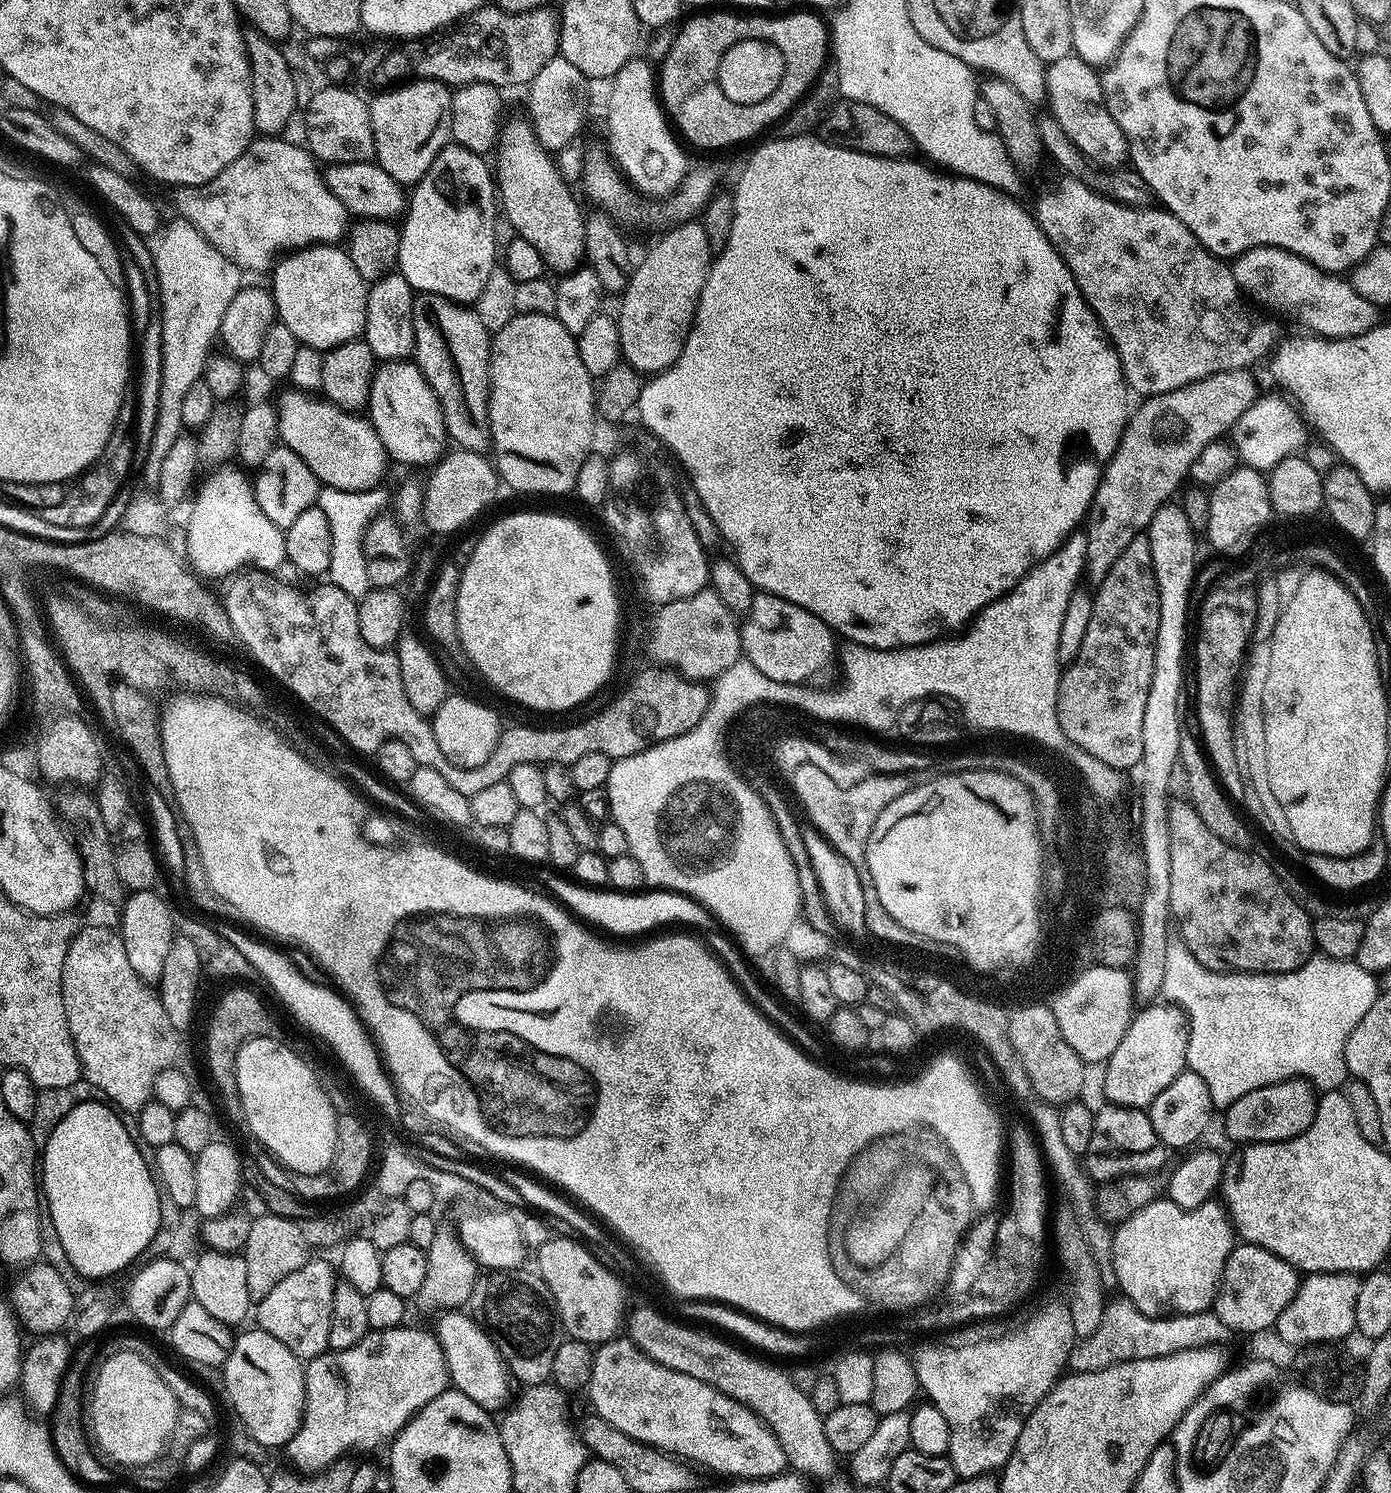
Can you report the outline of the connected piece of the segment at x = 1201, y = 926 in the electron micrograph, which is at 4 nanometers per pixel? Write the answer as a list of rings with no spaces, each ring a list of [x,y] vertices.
[[[1173,799],[1167,805],[1166,815],[1169,818],[1170,830],[1170,906],[1172,907],[1172,917],[1175,927],[1178,927],[1178,935],[1184,939],[1190,954],[1202,966],[1206,966],[1211,972],[1293,972],[1305,964],[1314,954],[1314,941],[1312,938],[1313,917],[1308,911],[1297,902],[1295,895],[1280,883],[1279,876],[1276,875],[1275,867],[1267,864],[1260,856],[1255,856],[1252,850],[1234,848],[1218,838],[1213,831],[1206,828],[1202,818],[1192,809],[1187,799]]]

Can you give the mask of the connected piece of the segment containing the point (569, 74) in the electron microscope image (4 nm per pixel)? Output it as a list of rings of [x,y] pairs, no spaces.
[[[557,54],[538,74],[531,84],[527,85],[528,116],[532,126],[532,133],[536,140],[549,153],[556,154],[559,148],[564,148],[580,132],[584,124],[584,107],[588,104],[588,77],[574,66],[574,62],[566,62],[566,58]]]

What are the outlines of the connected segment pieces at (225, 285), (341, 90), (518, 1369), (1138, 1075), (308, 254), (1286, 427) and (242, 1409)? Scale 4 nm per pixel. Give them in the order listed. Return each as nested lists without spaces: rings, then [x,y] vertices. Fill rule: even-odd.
[[[179,218],[168,229],[163,229],[159,237],[160,245],[155,245],[156,273],[160,283],[160,317],[162,318],[162,366],[160,374],[166,374],[166,396],[178,396],[182,392],[170,392],[172,388],[184,390],[194,386],[192,380],[192,364],[198,364],[196,358],[209,358],[209,352],[202,352],[202,332],[219,333],[222,326],[222,314],[226,314],[226,306],[234,302],[234,294],[242,287],[242,269],[232,260],[227,260],[200,231],[188,221]]]
[[[348,86],[323,87],[309,98],[308,109],[304,112],[304,136],[308,139],[308,151],[324,166],[371,161],[376,155],[376,147],[369,101],[363,100],[358,93],[351,92]]]
[[[492,1270],[477,1275],[466,1308],[473,1322],[496,1344],[511,1379],[531,1386],[551,1381],[554,1353],[560,1345],[562,1329],[546,1282],[535,1271],[524,1271]]]
[[[1152,1002],[1133,1015],[1126,1034],[1122,1034],[1122,1042],[1118,1042],[1118,1050],[1106,1063],[1104,1068],[1104,1100],[1110,1104],[1121,1104],[1127,1108],[1147,1109],[1149,1104],[1178,1078],[1180,1072],[1185,1071],[1188,1062],[1188,1017],[1184,1009],[1172,1002]]]
[[[317,244],[301,248],[285,255],[270,275],[270,291],[279,323],[294,333],[301,346],[327,350],[363,337],[369,285],[354,270],[354,262],[350,262],[343,247]]]
[[[1261,395],[1232,428],[1230,443],[1247,467],[1270,470],[1282,462],[1282,458],[1297,455],[1310,440],[1303,415],[1297,411],[1291,399],[1280,396]]]
[[[252,1326],[249,1332],[244,1332],[235,1337],[232,1349],[222,1365],[224,1373],[224,1389],[228,1400],[236,1411],[239,1423],[250,1433],[263,1448],[275,1450],[283,1449],[294,1438],[300,1429],[300,1420],[304,1416],[304,1370],[305,1365],[297,1356],[290,1354],[278,1338],[266,1334],[258,1326]]]

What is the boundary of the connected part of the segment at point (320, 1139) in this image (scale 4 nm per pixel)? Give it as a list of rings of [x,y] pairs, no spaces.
[[[258,1037],[254,1038],[250,1042],[246,1042],[240,1050],[238,1050],[238,1058],[236,1059],[236,1081],[238,1082],[238,1094],[240,1095],[240,1101],[244,1107],[244,1120],[248,1128],[285,1164],[289,1169],[287,1170],[292,1174],[299,1174],[302,1176],[309,1176],[310,1174],[318,1174],[323,1172],[325,1168],[330,1166],[330,1162],[334,1158],[336,1153],[336,1118],[338,1112],[333,1108],[328,1095],[325,1092],[323,1085],[320,1082],[320,1077],[316,1075],[313,1065],[309,1063],[305,1057],[299,1055],[296,1050],[290,1049],[286,1046],[287,1043],[280,1040],[271,1040],[270,1038]]]

